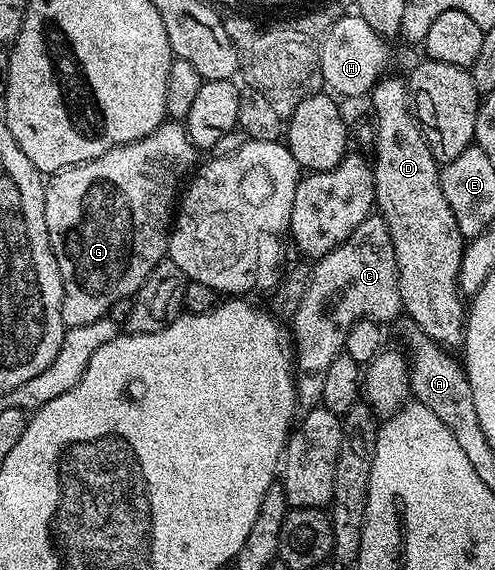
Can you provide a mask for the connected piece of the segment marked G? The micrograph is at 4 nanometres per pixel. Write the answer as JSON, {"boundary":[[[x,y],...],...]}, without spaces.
{"boundary":[[[166,122],[135,142],[107,150],[107,154],[72,168],[62,168],[48,177],[45,221],[63,282],[61,317],[66,328],[87,326],[87,322],[107,316],[119,298],[132,297],[143,286],[147,274],[155,270],[160,260],[166,259],[179,189],[186,179],[185,171],[198,163],[197,156],[199,149],[189,141],[184,127],[177,122]]]}

